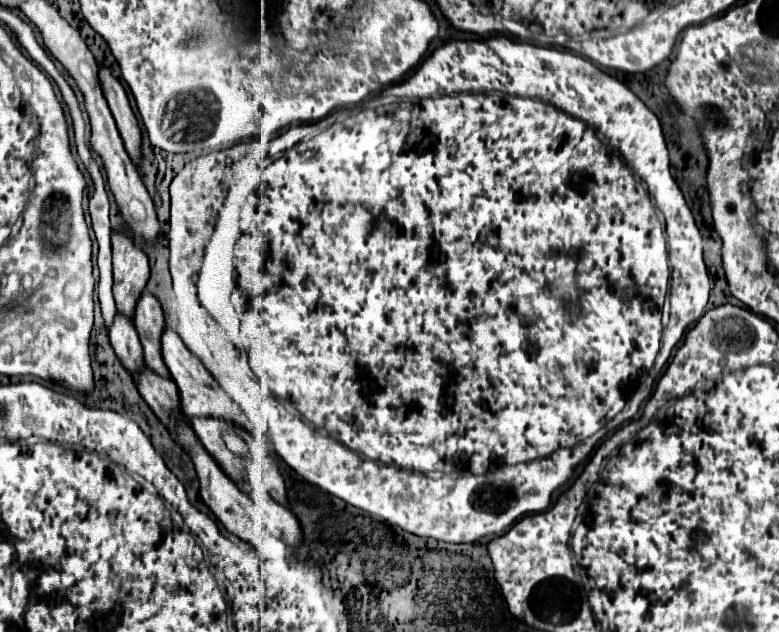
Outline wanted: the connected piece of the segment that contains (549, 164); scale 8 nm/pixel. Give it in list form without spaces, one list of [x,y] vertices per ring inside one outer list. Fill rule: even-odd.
[[[494,35],[494,37],[486,37],[486,39],[470,39],[470,41],[467,41],[467,40],[451,40],[451,41],[449,41],[449,42],[447,42],[447,43],[446,43],[446,45],[442,45],[442,47],[438,47],[438,49],[436,49],[436,51],[434,51],[434,53],[432,53],[432,55],[430,55],[430,57],[428,57],[428,59],[426,59],[426,61],[424,61],[424,63],[422,63],[422,67],[420,67],[420,69],[418,69],[418,71],[416,71],[416,73],[414,73],[414,75],[412,75],[412,77],[411,77],[411,74],[412,74],[412,73],[413,73],[413,69],[411,69],[411,70],[410,70],[410,77],[408,77],[408,79],[406,79],[406,75],[405,75],[405,76],[404,76],[404,77],[403,77],[403,78],[402,78],[402,79],[401,79],[401,78],[400,78],[400,80],[399,80],[399,81],[396,81],[396,82],[397,82],[397,83],[396,83],[396,82],[395,82],[395,81],[394,81],[394,83],[391,83],[391,84],[390,84],[390,85],[392,85],[392,87],[388,87],[388,89],[384,89],[384,87],[383,87],[383,88],[381,88],[381,91],[382,91],[382,95],[396,95],[396,97],[400,97],[400,99],[404,99],[404,103],[392,103],[392,105],[380,105],[380,107],[376,107],[376,109],[360,109],[360,111],[356,111],[356,113],[352,113],[352,111],[342,111],[342,110],[340,110],[340,109],[339,109],[339,108],[336,108],[336,109],[334,109],[334,111],[333,111],[333,112],[332,112],[332,113],[329,113],[329,114],[328,114],[328,115],[326,115],[326,117],[325,117],[325,119],[323,119],[323,118],[322,118],[322,121],[320,121],[320,120],[317,120],[317,121],[310,121],[310,122],[302,122],[302,123],[293,123],[293,124],[292,124],[292,125],[290,125],[290,127],[287,127],[287,130],[286,130],[286,131],[285,131],[285,132],[283,132],[283,133],[282,133],[282,134],[281,134],[281,135],[279,135],[279,134],[278,134],[278,131],[276,131],[276,133],[274,133],[274,135],[273,135],[273,133],[272,133],[272,135],[270,135],[270,133],[260,133],[260,135],[259,135],[259,136],[258,136],[258,137],[254,137],[254,138],[250,138],[250,139],[244,139],[244,141],[241,141],[241,142],[240,142],[240,143],[237,143],[237,144],[236,144],[236,145],[233,145],[233,146],[232,146],[232,147],[228,147],[228,149],[221,149],[221,150],[220,150],[220,151],[212,151],[212,152],[210,152],[210,153],[207,153],[207,154],[203,154],[203,155],[204,155],[204,157],[200,157],[200,156],[199,156],[199,157],[198,157],[198,154],[194,154],[194,152],[190,152],[190,153],[168,153],[168,152],[167,152],[167,154],[168,154],[168,159],[167,159],[167,166],[166,166],[166,172],[165,172],[165,176],[164,176],[164,179],[163,179],[163,181],[162,181],[162,182],[161,182],[161,184],[160,184],[160,186],[158,186],[158,188],[157,188],[157,190],[158,190],[158,193],[159,193],[159,194],[160,194],[160,196],[161,196],[161,199],[162,199],[162,206],[163,206],[163,207],[164,207],[164,208],[165,208],[165,209],[167,209],[167,210],[169,210],[169,208],[170,208],[170,253],[172,253],[172,251],[176,251],[176,265],[178,265],[178,263],[180,263],[180,267],[188,267],[188,269],[180,269],[180,271],[184,271],[184,273],[186,273],[186,275],[188,275],[188,277],[186,277],[186,279],[176,279],[176,281],[194,281],[194,275],[196,275],[196,273],[198,273],[198,269],[200,269],[200,259],[198,259],[198,239],[208,239],[208,237],[210,237],[210,235],[212,235],[212,223],[210,223],[210,213],[218,213],[218,209],[220,209],[220,207],[222,207],[222,201],[224,201],[224,197],[228,197],[228,193],[226,193],[226,189],[228,189],[228,191],[230,191],[230,187],[234,187],[234,183],[238,183],[238,185],[240,185],[240,187],[246,187],[246,199],[248,199],[248,195],[250,195],[250,193],[254,193],[254,191],[256,191],[256,195],[254,195],[254,205],[252,205],[252,217],[242,217],[242,219],[240,219],[240,229],[242,229],[242,235],[240,235],[240,239],[238,239],[238,241],[236,241],[236,285],[240,285],[240,291],[242,291],[242,293],[244,293],[244,297],[246,297],[246,301],[248,301],[248,305],[244,305],[244,307],[246,307],[246,311],[244,311],[244,313],[242,313],[242,315],[240,315],[240,321],[242,321],[242,325],[240,325],[240,333],[242,333],[242,343],[244,343],[244,347],[246,347],[246,351],[248,351],[248,357],[250,357],[250,367],[252,367],[252,371],[254,371],[254,373],[256,373],[256,377],[258,377],[258,379],[260,379],[260,387],[262,387],[262,391],[266,391],[266,393],[270,393],[270,395],[274,395],[274,403],[270,403],[270,407],[274,407],[274,411],[266,411],[266,419],[268,419],[268,429],[270,429],[270,435],[272,435],[272,443],[274,443],[274,449],[276,449],[276,451],[278,451],[278,455],[280,455],[280,457],[282,457],[282,459],[284,459],[284,461],[286,461],[286,463],[288,463],[288,465],[290,465],[290,467],[292,467],[292,469],[294,469],[294,471],[296,471],[296,473],[298,473],[298,475],[302,475],[302,477],[304,477],[304,479],[306,479],[306,481],[310,481],[310,483],[312,483],[312,485],[316,485],[316,487],[320,487],[320,489],[324,489],[324,491],[328,491],[328,493],[330,493],[330,494],[331,494],[331,495],[334,495],[334,496],[336,496],[336,497],[340,497],[340,499],[344,499],[344,501],[346,501],[346,503],[350,503],[350,505],[354,505],[354,507],[360,507],[360,509],[364,509],[364,511],[366,511],[366,513],[370,513],[370,515],[374,515],[374,517],[380,517],[380,519],[384,519],[384,521],[388,521],[388,523],[390,523],[390,525],[396,525],[396,527],[400,527],[400,529],[404,529],[404,531],[408,531],[408,533],[414,533],[414,535],[420,535],[420,537],[432,537],[432,539],[438,539],[438,541],[446,541],[446,543],[474,543],[474,541],[476,541],[476,539],[480,539],[480,537],[484,537],[484,535],[502,535],[502,533],[506,533],[506,531],[508,531],[508,529],[510,529],[510,527],[512,527],[512,525],[514,525],[514,523],[516,523],[516,521],[518,521],[518,519],[520,519],[520,517],[524,517],[524,515],[528,515],[528,513],[538,513],[538,511],[546,511],[546,509],[548,509],[548,505],[550,505],[550,499],[552,499],[552,493],[554,493],[554,491],[556,491],[556,489],[560,489],[560,487],[562,487],[562,485],[566,485],[566,483],[568,483],[568,481],[570,481],[570,477],[572,477],[572,473],[574,473],[574,467],[576,467],[576,465],[578,465],[578,463],[580,463],[580,461],[584,461],[584,459],[586,459],[586,457],[588,457],[588,455],[590,455],[590,453],[592,453],[592,449],[595,449],[595,448],[596,448],[596,447],[597,447],[597,445],[598,445],[598,444],[599,444],[599,441],[601,441],[601,440],[603,440],[603,439],[605,439],[605,438],[606,438],[606,437],[607,437],[607,435],[608,435],[608,434],[609,434],[609,433],[611,433],[611,432],[612,432],[612,431],[615,431],[615,430],[617,430],[617,429],[618,429],[618,428],[619,428],[619,427],[620,427],[620,426],[622,426],[622,425],[623,425],[623,424],[624,424],[624,423],[626,423],[626,422],[628,422],[628,421],[631,421],[631,420],[633,420],[633,419],[634,419],[634,418],[635,418],[635,416],[637,416],[637,414],[638,414],[638,412],[639,412],[639,410],[640,410],[640,407],[641,407],[641,405],[642,405],[642,404],[643,404],[643,401],[645,401],[645,400],[646,400],[646,399],[647,399],[647,398],[648,398],[648,396],[649,396],[649,395],[650,395],[650,393],[652,393],[652,385],[654,385],[654,381],[656,381],[656,377],[658,377],[658,375],[660,375],[660,371],[662,371],[662,367],[664,367],[664,365],[666,365],[666,361],[668,361],[668,357],[670,357],[670,355],[672,355],[672,349],[674,349],[674,347],[676,347],[676,345],[678,345],[678,341],[680,341],[680,339],[682,339],[682,337],[684,337],[684,333],[686,333],[686,331],[688,331],[688,329],[690,329],[690,327],[692,327],[692,325],[694,325],[694,323],[696,323],[696,321],[698,321],[698,319],[700,319],[700,317],[702,317],[702,315],[704,315],[704,313],[706,313],[706,305],[708,305],[708,295],[710,295],[710,277],[708,277],[708,269],[706,269],[706,263],[704,263],[704,251],[702,251],[702,235],[700,235],[700,231],[698,231],[698,227],[696,227],[696,221],[694,221],[694,217],[692,217],[692,211],[690,211],[690,209],[688,209],[688,205],[686,205],[686,201],[684,201],[684,197],[682,197],[682,191],[680,191],[680,189],[678,189],[678,185],[676,185],[676,181],[674,181],[674,177],[672,177],[672,175],[670,175],[670,159],[668,159],[668,149],[666,149],[666,141],[664,141],[664,133],[662,133],[662,127],[660,127],[660,121],[658,121],[658,117],[656,117],[656,115],[654,115],[654,113],[652,113],[652,111],[650,111],[650,109],[648,109],[648,107],[646,107],[646,105],[644,105],[644,103],[642,103],[642,101],[640,101],[640,99],[638,99],[638,97],[636,97],[636,95],[634,95],[634,93],[632,93],[632,91],[630,91],[630,89],[628,89],[628,87],[626,87],[626,85],[624,85],[624,83],[620,83],[620,81],[618,81],[618,79],[616,79],[616,77],[612,77],[612,75],[608,75],[608,73],[604,73],[604,71],[600,71],[600,69],[598,69],[598,67],[594,67],[594,65],[592,65],[592,63],[590,63],[590,61],[586,61],[586,59],[582,59],[582,57],[578,57],[578,55],[574,55],[574,53],[570,53],[570,51],[560,51],[560,49],[554,49],[554,47],[540,47],[540,45],[532,45],[532,43],[524,43],[524,41],[512,41],[512,39],[508,39],[508,37],[504,37],[504,35]],[[588,127],[592,127],[592,129],[594,129],[594,131],[596,131],[596,133],[600,133],[600,135],[604,135],[604,137],[606,137],[606,139],[608,139],[608,141],[610,141],[610,145],[612,145],[612,147],[614,147],[614,149],[612,149],[612,147],[610,147],[610,145],[606,145],[606,143],[604,143],[604,141],[602,141],[602,139],[598,139],[598,135],[596,135],[596,133],[594,133],[594,131],[592,131],[592,129],[588,129]],[[243,163],[244,163],[244,165],[238,165],[238,167],[236,167],[236,169],[230,169],[230,187],[228,187],[228,179],[226,179],[226,181],[224,181],[224,179],[216,179],[216,177],[218,177],[218,175],[216,175],[216,171],[224,171],[224,169],[221,169],[221,168],[225,168],[225,166],[235,166],[235,164],[243,164]],[[522,191],[524,191],[524,193],[528,193],[528,197],[526,197],[526,199],[522,199]],[[669,294],[670,294],[670,321],[668,321],[668,325],[666,325],[666,327],[664,327],[664,333],[662,333],[662,331],[663,331],[663,327],[662,327],[662,323],[660,323],[660,319],[662,319],[662,307],[663,307],[663,305],[664,305],[664,302],[665,302],[665,299],[666,299],[666,298],[667,298],[667,297],[668,297],[668,296],[669,296]],[[646,371],[650,371],[650,373],[648,373],[648,377],[646,377],[646,381],[644,381],[644,383],[642,383],[642,395],[644,395],[644,397],[636,397],[636,395],[639,395],[639,394],[638,394],[638,393],[639,393],[639,391],[636,391],[636,394],[634,394],[634,395],[633,395],[633,396],[631,396],[631,397],[630,397],[630,395],[632,395],[632,393],[634,393],[634,385],[638,385],[638,379],[640,379],[640,375],[642,375],[642,373],[646,373]],[[276,397],[280,397],[280,399],[286,399],[286,401],[290,401],[290,403],[292,403],[292,405],[294,405],[294,407],[296,407],[296,411],[298,411],[298,413],[288,413],[288,411],[286,411],[286,409],[284,409],[284,407],[280,407],[280,405],[278,405],[278,399],[276,399]],[[434,471],[436,471],[436,473],[440,473],[440,471],[442,471],[442,475],[440,475],[440,477],[430,477],[430,475],[428,475],[428,473],[434,473]]]

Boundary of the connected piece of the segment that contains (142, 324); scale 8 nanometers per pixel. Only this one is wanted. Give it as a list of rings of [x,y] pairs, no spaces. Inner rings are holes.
[[[148,291],[142,293],[142,297],[136,305],[134,327],[136,327],[142,347],[144,347],[146,365],[152,365],[152,369],[156,369],[156,373],[164,373],[164,377],[168,377],[168,369],[164,369],[164,361],[160,357],[160,333],[164,333],[164,329],[166,329],[164,313],[162,313],[158,299]]]

